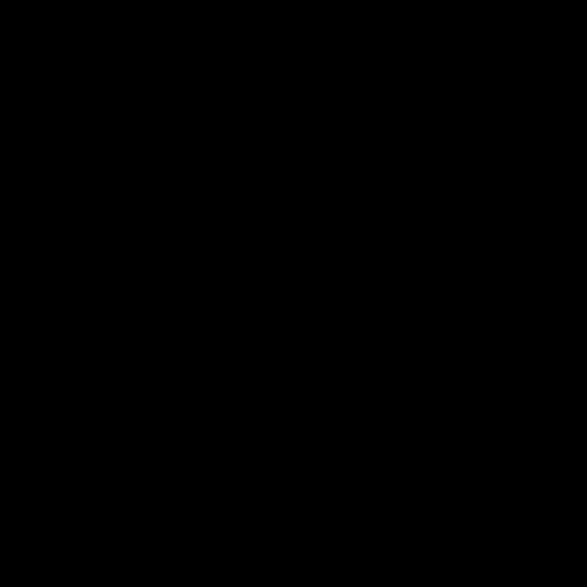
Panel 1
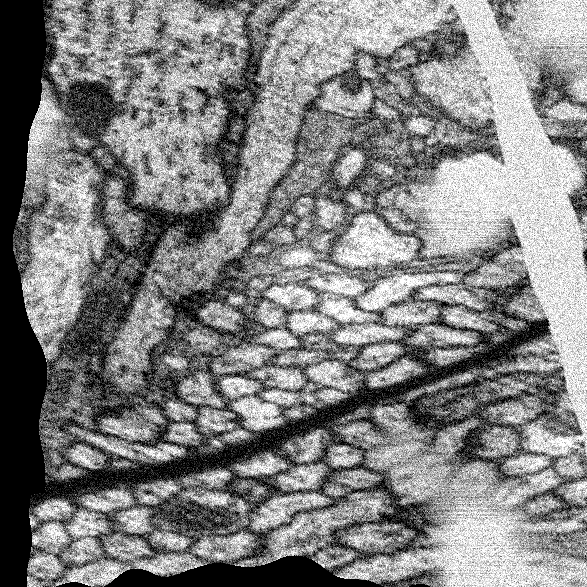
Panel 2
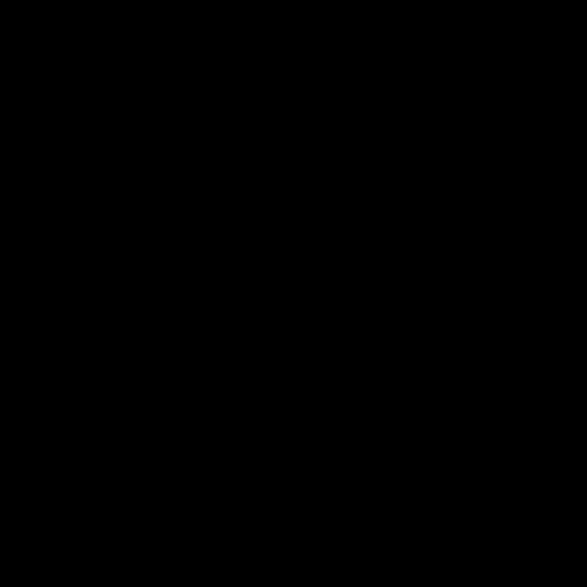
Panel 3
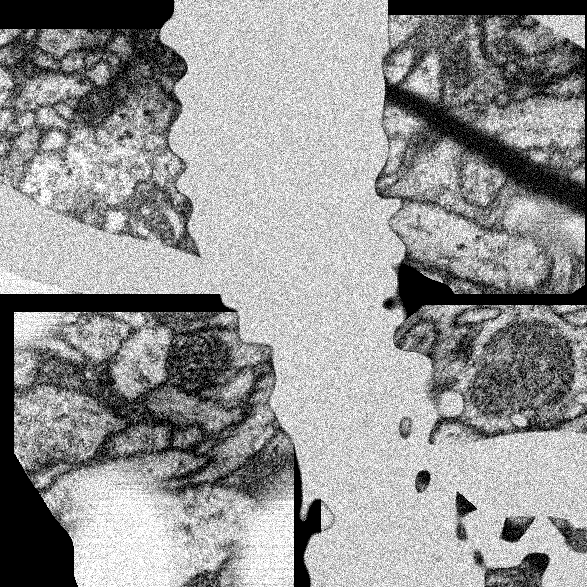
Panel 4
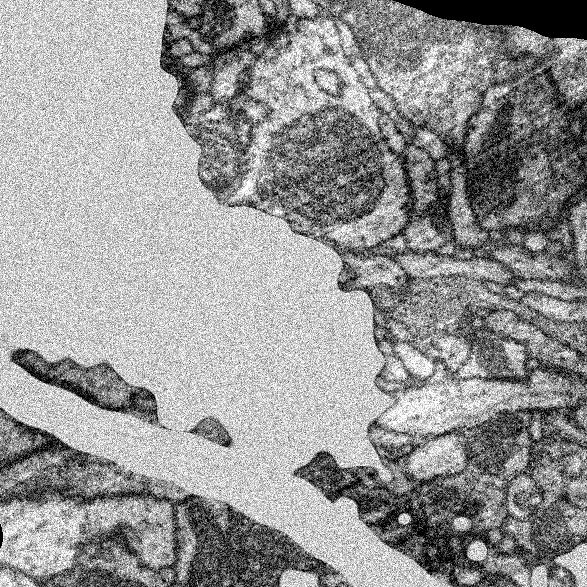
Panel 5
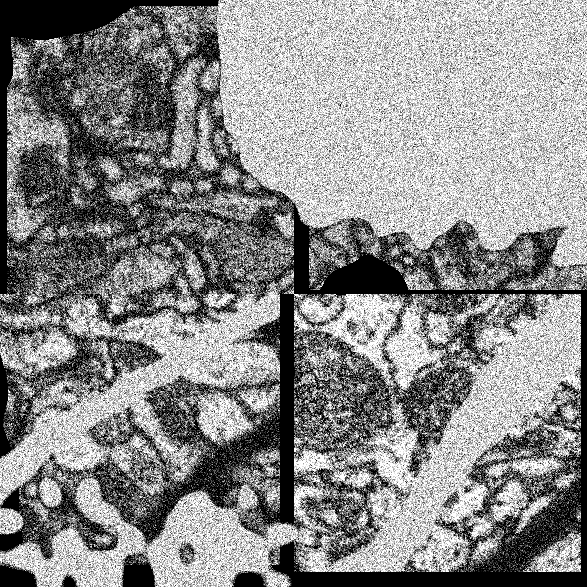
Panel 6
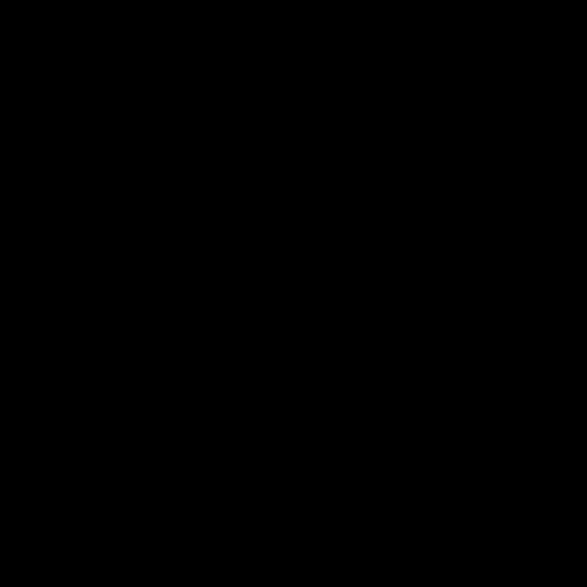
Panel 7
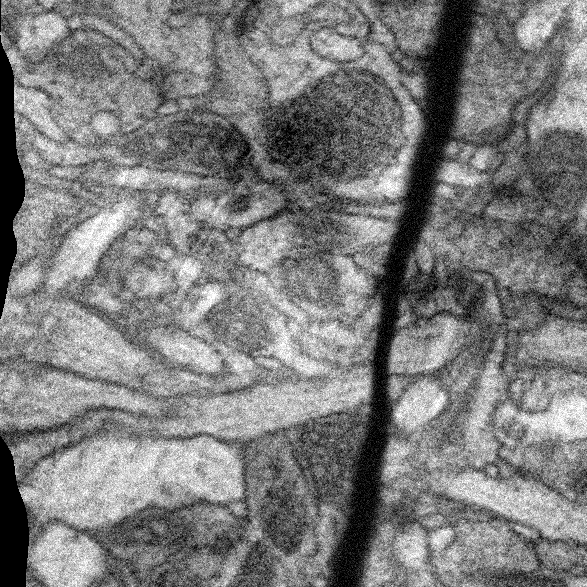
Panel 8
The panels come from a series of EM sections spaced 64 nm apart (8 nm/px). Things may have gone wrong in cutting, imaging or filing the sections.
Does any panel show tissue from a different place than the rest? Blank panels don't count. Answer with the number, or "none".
2

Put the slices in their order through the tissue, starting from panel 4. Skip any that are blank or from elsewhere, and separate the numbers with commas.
4, 8, 6, 5

